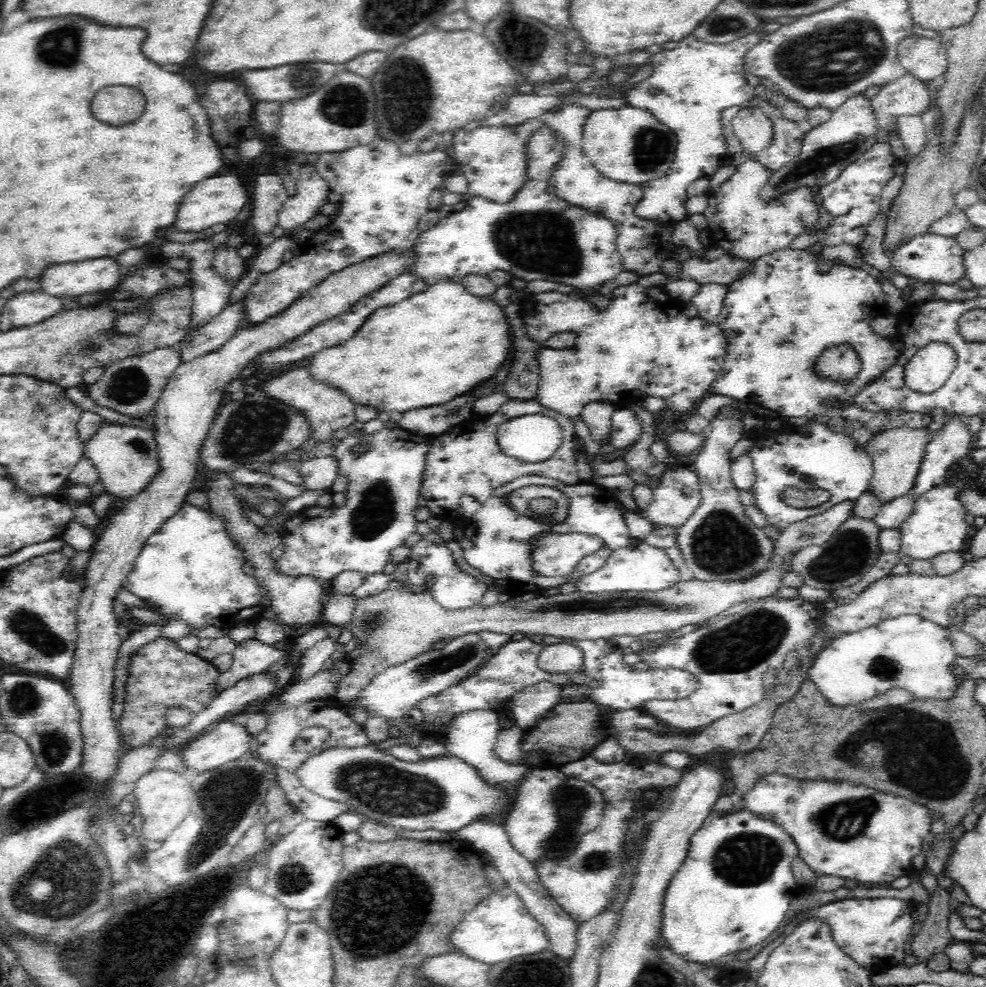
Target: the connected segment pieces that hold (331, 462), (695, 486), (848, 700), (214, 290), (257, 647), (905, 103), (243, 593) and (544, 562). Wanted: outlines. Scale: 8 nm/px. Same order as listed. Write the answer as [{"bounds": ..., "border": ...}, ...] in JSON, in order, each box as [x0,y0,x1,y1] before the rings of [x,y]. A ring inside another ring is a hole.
[{"bounds":[296,456,338,492],"border":[[[333,456],[313,457],[296,462],[304,492],[332,490],[338,475],[338,463]]]},{"bounds":[642,468,701,526],"border":[[[667,468],[653,489],[652,502],[642,512],[653,525],[682,526],[698,508],[701,486],[692,470]]]},{"bounds":[809,614,958,706],"border":[[[910,614],[842,634],[816,655],[809,679],[838,706],[860,704],[896,687],[912,691],[914,699],[949,699],[958,688],[951,667],[956,658],[949,639],[951,628]]]},{"bounds":[159,240,233,333],"border":[[[199,240],[194,242],[167,242],[159,246],[161,256],[165,260],[172,257],[186,258],[189,260],[189,273],[191,276],[193,317],[192,326],[188,333],[199,324],[214,318],[223,308],[229,304],[228,299],[232,292],[233,282],[230,278],[218,273],[212,268],[214,244],[212,240]]]},{"bounds":[216,637,291,697],"border":[[[255,637],[244,640],[234,648],[232,666],[216,675],[216,694],[217,697],[226,690],[232,689],[240,680],[244,680],[253,674],[266,671],[280,662],[282,658],[291,655],[291,650],[278,649],[270,644],[263,643]]]},{"bounds":[870,73,933,116],"border":[[[910,73],[885,84],[870,99],[873,112],[878,116],[921,115],[933,104],[933,94],[924,82]]]},{"bounds":[123,502,263,644],"border":[[[184,502],[149,537],[135,559],[132,570],[125,576],[123,587],[142,600],[144,606],[158,606],[152,610],[164,620],[160,628],[161,638],[180,644],[186,636],[198,636],[198,632],[206,626],[230,630],[238,623],[260,619],[263,592],[259,590],[258,581],[244,572],[247,551],[230,533],[226,519],[214,513],[212,508],[202,510]]]},{"bounds":[531,530,604,576],"border":[[[577,530],[554,531],[537,534],[532,538],[531,563],[540,576],[566,576],[583,560],[604,546],[596,536]]]}]

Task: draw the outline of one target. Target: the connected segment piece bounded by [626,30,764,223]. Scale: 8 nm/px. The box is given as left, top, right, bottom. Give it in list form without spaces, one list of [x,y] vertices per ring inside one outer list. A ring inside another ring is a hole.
[[[760,30],[758,34],[748,34],[742,36],[734,42],[724,44],[712,44],[702,42],[695,36],[686,36],[678,42],[678,46],[671,50],[662,50],[656,52],[649,62],[655,72],[650,78],[638,82],[638,86],[634,89],[628,89],[626,100],[630,106],[634,108],[644,108],[650,111],[663,125],[666,125],[677,136],[677,148],[674,156],[672,168],[667,172],[664,178],[652,180],[642,184],[644,196],[635,207],[636,216],[648,221],[664,221],[676,222],[689,215],[686,213],[686,188],[698,180],[698,178],[711,177],[718,168],[728,161],[726,158],[726,137],[724,137],[724,129],[722,128],[722,111],[732,106],[744,104],[748,100],[754,98],[754,89],[744,75],[744,62],[747,50],[753,47],[755,43],[760,42],[764,30]],[[650,88],[656,88],[656,94],[648,92]]]

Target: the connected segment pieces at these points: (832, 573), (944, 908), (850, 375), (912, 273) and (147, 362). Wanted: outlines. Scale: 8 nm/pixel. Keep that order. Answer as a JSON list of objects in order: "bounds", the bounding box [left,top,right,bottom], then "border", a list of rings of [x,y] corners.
[{"bounds":[788,515,882,590],"border":[[[852,515],[846,522],[840,525],[840,528],[833,534],[832,539],[824,544],[816,546],[808,546],[798,550],[798,552],[791,554],[788,564],[790,568],[797,572],[803,578],[803,586],[810,586],[810,588],[824,588],[824,590],[832,590],[837,587],[842,587],[844,584],[855,583],[861,576],[866,574],[869,567],[882,554],[879,544],[880,527],[876,525],[874,519],[862,518]]]},{"bounds":[910,882,954,963],"border":[[[941,882],[931,894],[929,914],[923,922],[922,930],[912,939],[910,954],[919,963],[926,963],[930,956],[944,952],[954,942],[948,930],[951,914],[954,913],[950,904],[949,889]]]},{"bounds":[813,343,862,386],"border":[[[848,343],[826,347],[821,355],[815,358],[813,364],[814,374],[840,386],[854,382],[860,370],[862,370],[862,359],[856,349]]]},{"bounds":[882,232,965,284],"border":[[[928,232],[917,234],[886,253],[890,258],[890,268],[882,271],[882,276],[886,279],[893,277],[894,274],[901,274],[910,279],[917,278],[920,283],[934,281],[952,284],[965,277],[965,266],[963,265],[965,250],[958,243],[956,236]]]},{"bounds":[88,347,181,420],"border":[[[175,347],[162,348],[137,357],[126,358],[106,367],[101,377],[88,386],[89,396],[102,407],[124,414],[134,420],[146,420],[154,415],[156,404],[170,375],[181,365]]]}]

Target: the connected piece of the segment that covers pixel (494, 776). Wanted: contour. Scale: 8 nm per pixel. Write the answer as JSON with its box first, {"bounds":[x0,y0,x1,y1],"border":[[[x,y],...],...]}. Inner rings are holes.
{"bounds":[444,710,530,784],"border":[[[494,710],[474,711],[473,713],[464,713],[450,724],[444,740],[447,753],[456,755],[472,766],[478,767],[478,771],[485,779],[492,783],[513,784],[522,781],[522,778],[528,774],[530,768],[524,766],[514,766],[502,762],[495,753],[495,742],[502,728],[499,722],[498,712]]]}

